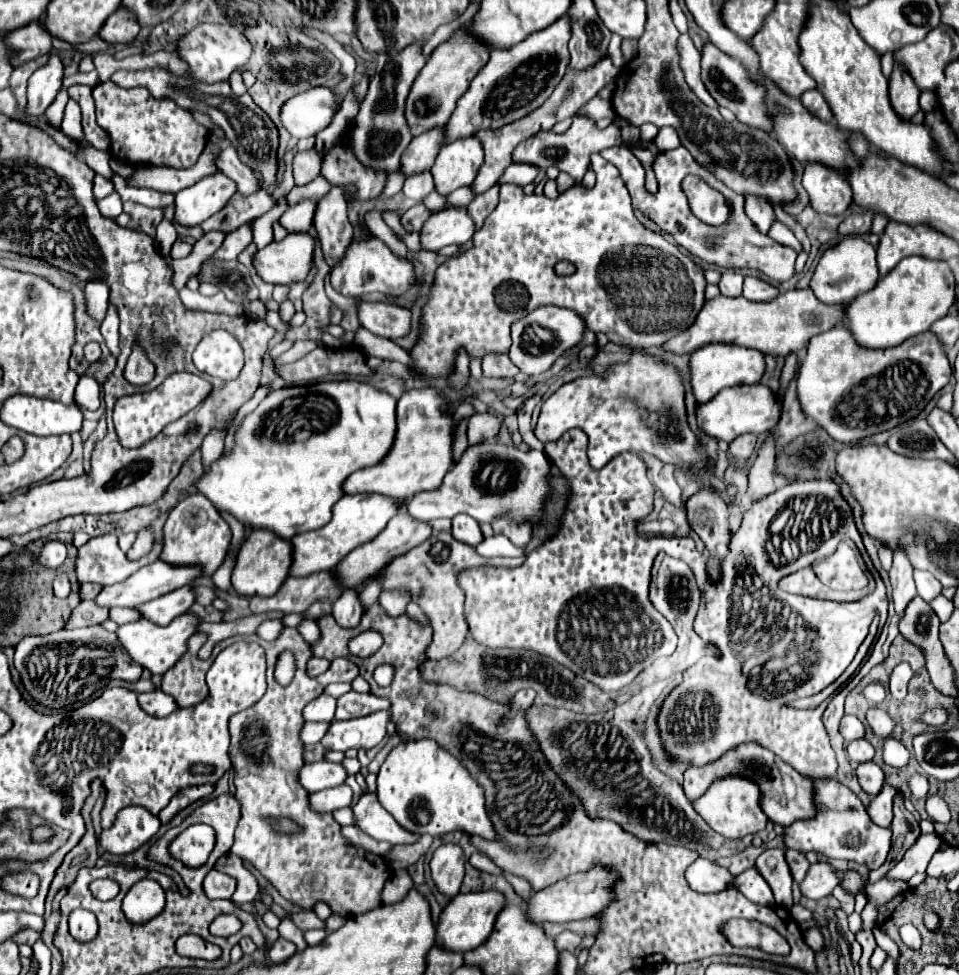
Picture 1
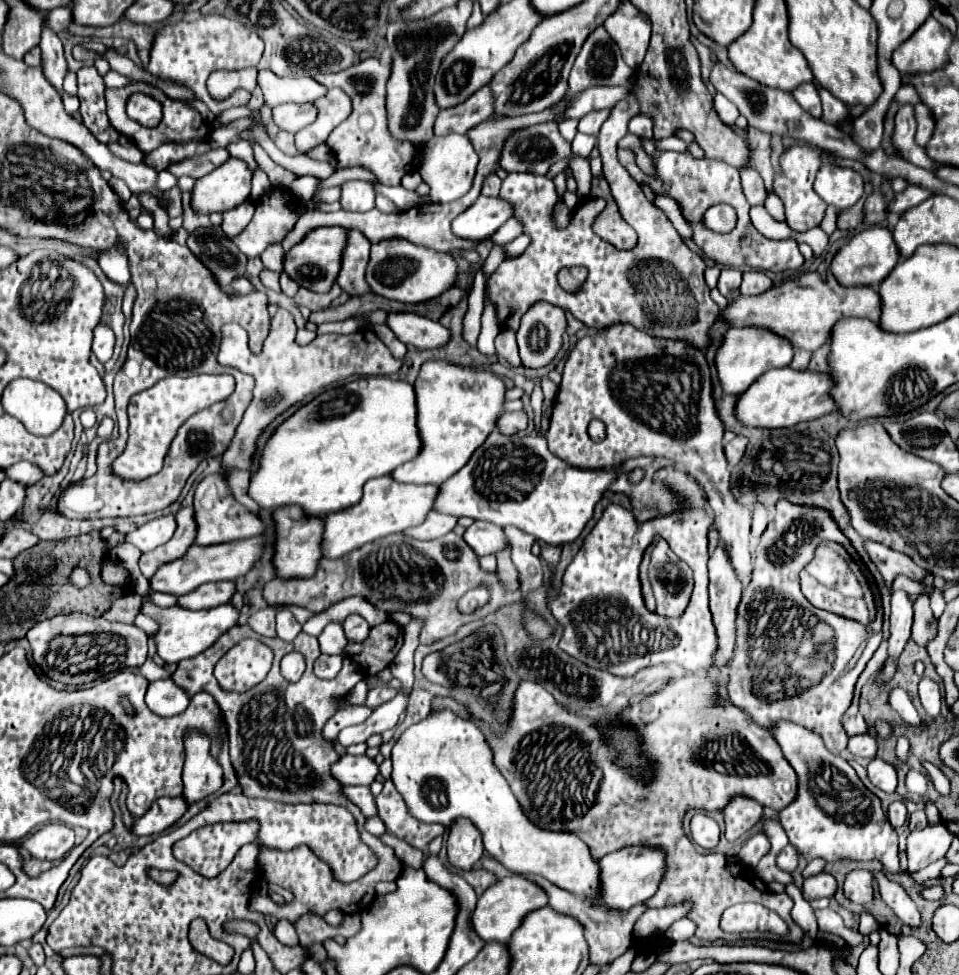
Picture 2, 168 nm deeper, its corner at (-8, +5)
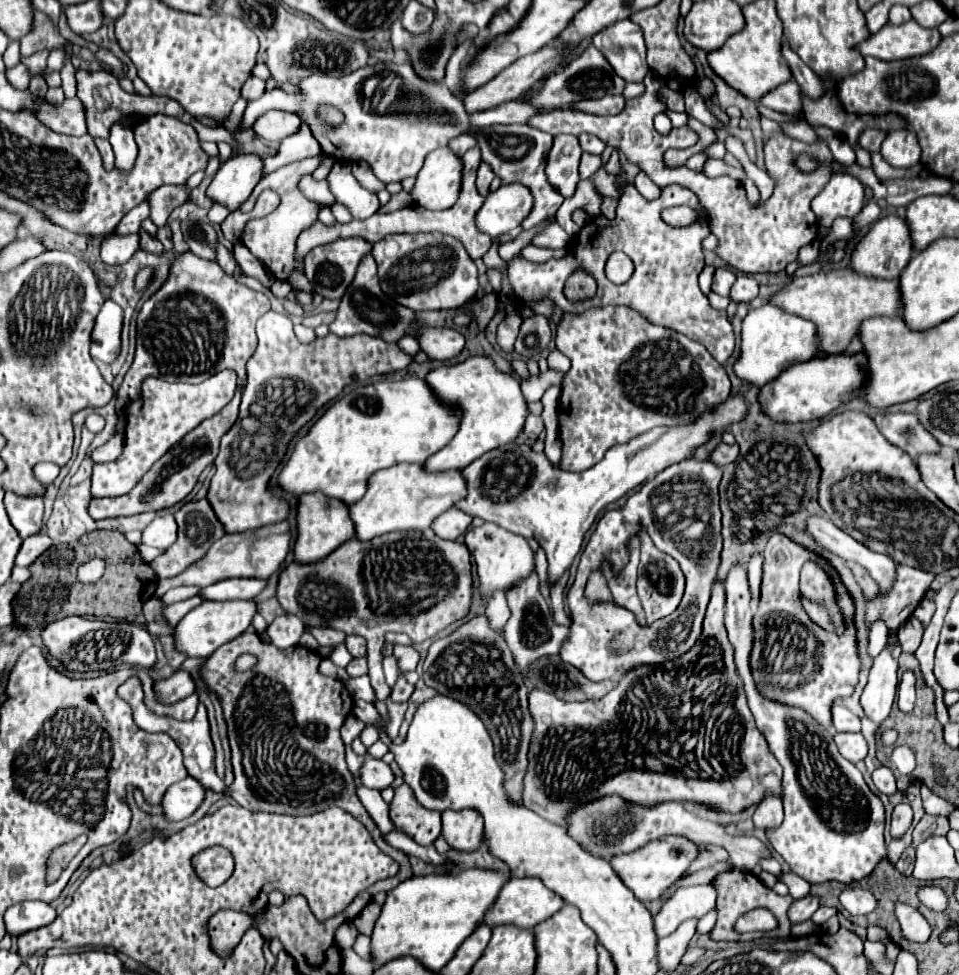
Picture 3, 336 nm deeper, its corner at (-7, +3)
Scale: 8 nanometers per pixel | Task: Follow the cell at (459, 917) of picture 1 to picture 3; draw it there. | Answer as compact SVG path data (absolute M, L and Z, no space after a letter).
M512 877L504 883L504 887L498 893L498 899L494 905L486 911L484 923L492 929L494 925L514 925L520 929L532 929L534 925L542 923L550 915L554 915L564 905L562 897L558 897L554 891L550 891L538 877Z

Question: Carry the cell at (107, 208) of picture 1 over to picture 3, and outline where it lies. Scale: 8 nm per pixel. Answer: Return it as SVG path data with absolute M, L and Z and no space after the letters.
M116 123L110 129L108 141L114 147L118 171L130 171L130 167L134 167L134 159L138 157L138 145L134 141L134 133L128 127L122 127L120 123Z

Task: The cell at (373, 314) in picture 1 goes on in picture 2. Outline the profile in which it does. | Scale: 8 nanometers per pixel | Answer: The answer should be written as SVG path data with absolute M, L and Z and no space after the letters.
M389 313L391 331L415 349L439 349L451 341L451 331L437 321L417 313Z

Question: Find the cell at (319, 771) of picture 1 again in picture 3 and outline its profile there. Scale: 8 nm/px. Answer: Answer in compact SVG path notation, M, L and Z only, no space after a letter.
M366 757L366 761L360 767L360 781L364 787L370 789L386 789L394 781L394 775L384 761Z

